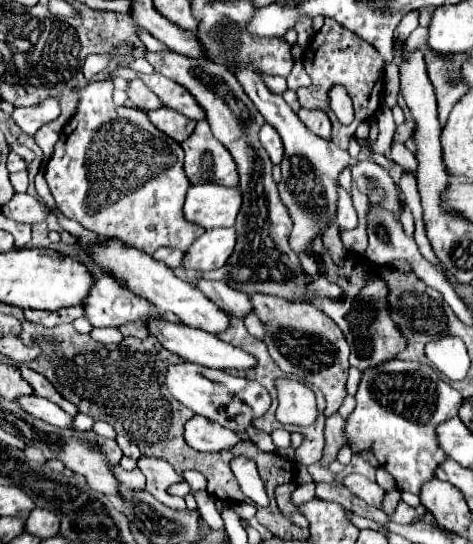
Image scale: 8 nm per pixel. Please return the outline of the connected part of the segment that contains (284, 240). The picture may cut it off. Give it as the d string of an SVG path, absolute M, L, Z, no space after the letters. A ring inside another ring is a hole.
M173 51L147 53L145 57L157 73L177 81L179 85L189 89L189 93L193 93L193 97L207 113L207 121L211 125L213 135L225 145L225 149L229 149L239 169L239 189L243 195L243 207L235 223L237 245L233 255L221 269L203 273L203 277L225 281L229 287L243 293L265 293L285 299L305 299L307 285L311 281L305 275L297 253L289 247L289 233L293 229L293 221L285 205L281 203L277 183L271 177L273 163L257 139L257 129L265 123L261 113L243 93L237 79L217 63L183 57Z

